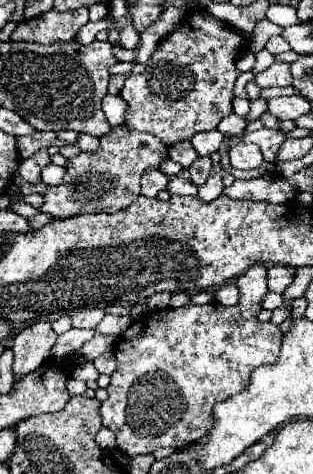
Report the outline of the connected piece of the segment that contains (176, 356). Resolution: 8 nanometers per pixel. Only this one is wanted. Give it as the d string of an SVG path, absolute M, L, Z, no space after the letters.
M253 265L253 269L247 269L247 273L243 273L239 279L237 279L237 287L239 287L239 305L235 307L225 307L217 301L209 303L209 305L189 305L189 307L181 307L181 309L161 309L161 311L153 311L149 313L147 317L141 317L137 319L135 325L131 325L121 337L119 337L119 345L115 349L115 359L117 359L117 369L115 373L111 375L111 383L107 387L107 393L109 393L109 399L101 403L99 407L99 415L101 415L101 421L105 427L109 427L115 437L117 437L117 447L129 455L129 457L135 457L135 455L145 455L145 453L153 453L155 449L159 447L187 447L191 445L193 441L197 441L199 437L207 435L209 429L213 429L213 405L241 393L241 389L245 389L245 385L249 385L249 373L259 367L259 365L273 365L277 359L279 359L279 347L281 347L281 339L283 339L283 333L279 331L277 325L273 323L261 323L257 321L257 313L261 311L261 299L263 295L267 295L267 267L265 265Z

